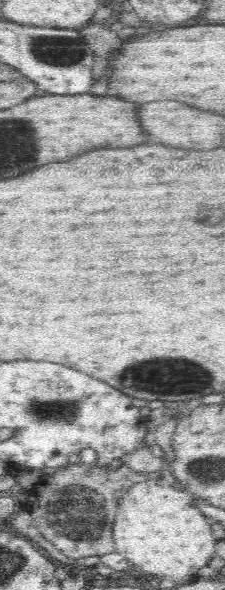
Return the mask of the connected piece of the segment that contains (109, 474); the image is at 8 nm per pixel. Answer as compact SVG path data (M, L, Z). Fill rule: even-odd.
M86 463L66 464L62 468L47 470L41 476L39 483L35 485L27 497L26 509L32 516L32 526L35 526L46 541L53 543L66 557L77 560L80 557L90 555L101 556L114 552L110 543L114 543L114 523L116 523L120 499L124 497L124 493L130 487L145 482L150 476L147 473L138 473L124 465L111 469L109 465L100 467Z

